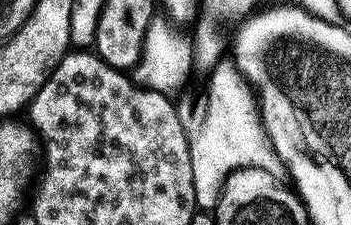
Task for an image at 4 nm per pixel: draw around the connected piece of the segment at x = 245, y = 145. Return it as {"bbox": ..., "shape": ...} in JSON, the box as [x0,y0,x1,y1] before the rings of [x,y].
{"bbox":[195,61,285,209],"shape":[[[228,61],[219,63],[209,76],[211,89],[208,88],[208,115],[201,139],[207,142],[207,160],[201,163],[201,173],[195,177],[195,201],[200,208],[211,209],[218,204],[219,194],[228,175],[243,167],[260,167],[270,175],[278,176],[285,163],[275,151],[263,126],[263,116],[256,92],[245,78],[242,70]]]}

